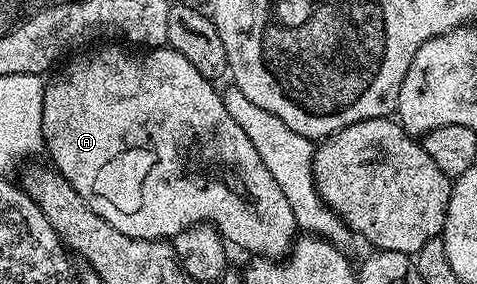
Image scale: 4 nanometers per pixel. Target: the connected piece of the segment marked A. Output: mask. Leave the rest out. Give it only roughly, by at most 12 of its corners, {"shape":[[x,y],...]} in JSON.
{"shape":[[169,47],[45,82],[53,168],[144,236],[299,232],[215,82]]}

